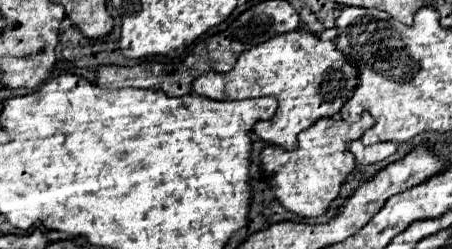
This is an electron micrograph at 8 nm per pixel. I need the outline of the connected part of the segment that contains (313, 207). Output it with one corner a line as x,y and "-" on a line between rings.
365,113
357,123
347,123
339,117
317,121
313,127
299,133
299,147
295,151
283,151
281,147
265,147
261,153
261,167
265,179
275,185
277,199
285,209
299,217
321,217
329,211
337,199
347,175
355,171
355,159
347,143
361,139
367,129
375,125
375,119

